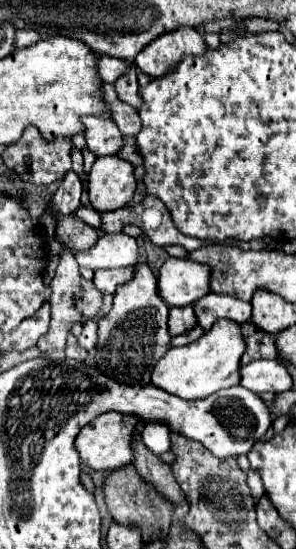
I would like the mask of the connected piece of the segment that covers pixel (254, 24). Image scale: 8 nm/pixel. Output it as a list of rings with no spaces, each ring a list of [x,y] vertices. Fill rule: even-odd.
[[[253,19],[253,21],[247,21],[245,23],[245,29],[249,29],[249,33],[257,33],[257,31],[273,31],[277,29],[279,25],[275,21],[261,21],[261,19]]]

